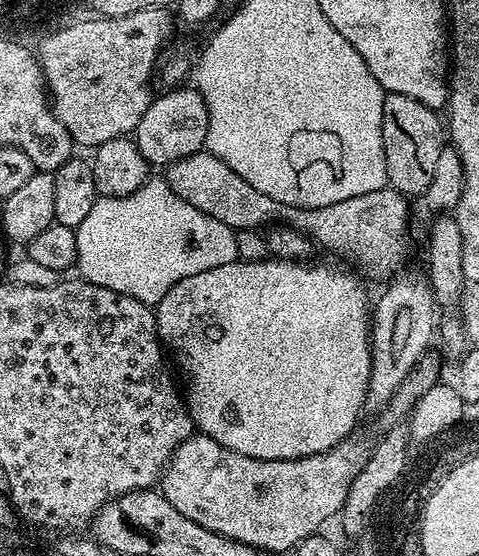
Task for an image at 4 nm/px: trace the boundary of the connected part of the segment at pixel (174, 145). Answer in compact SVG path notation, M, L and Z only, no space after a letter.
M173 86L162 94L154 95L147 106L147 114L139 118L135 133L137 149L150 166L168 166L176 160L185 160L191 154L202 151L207 138L207 106L196 87Z

